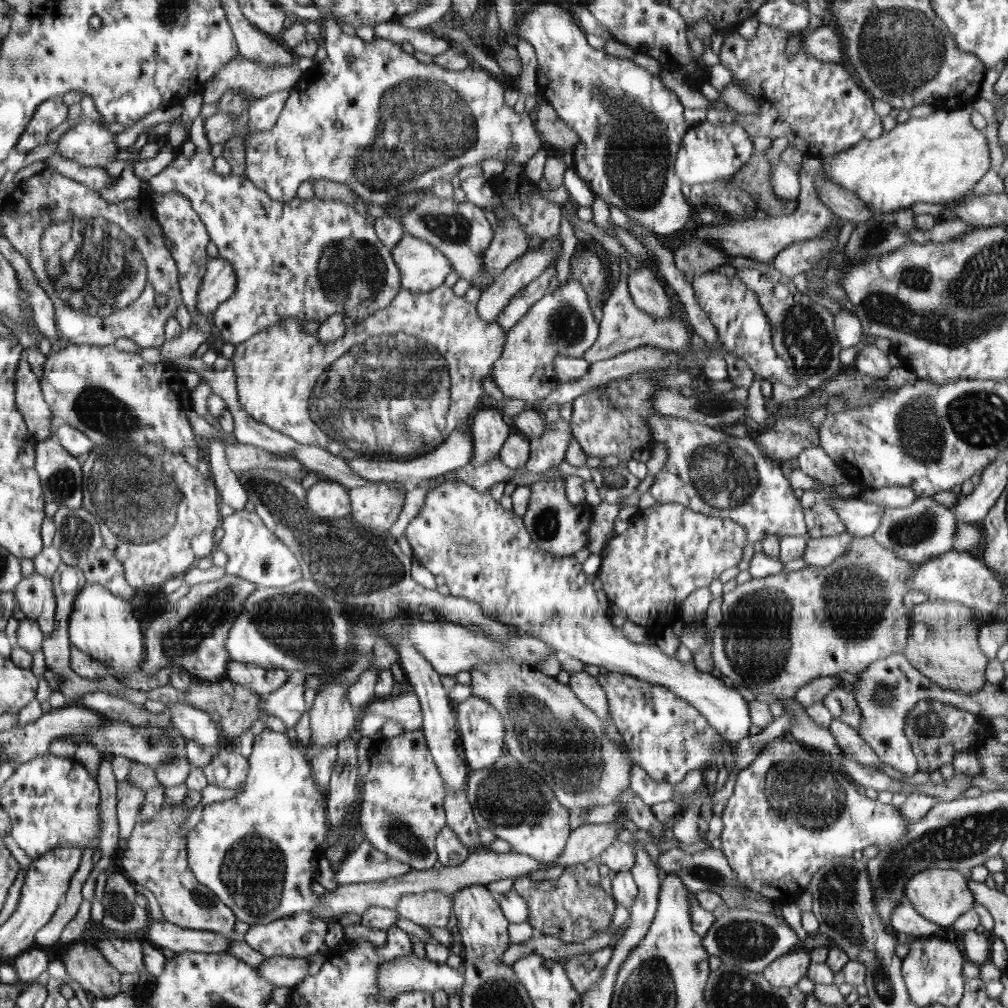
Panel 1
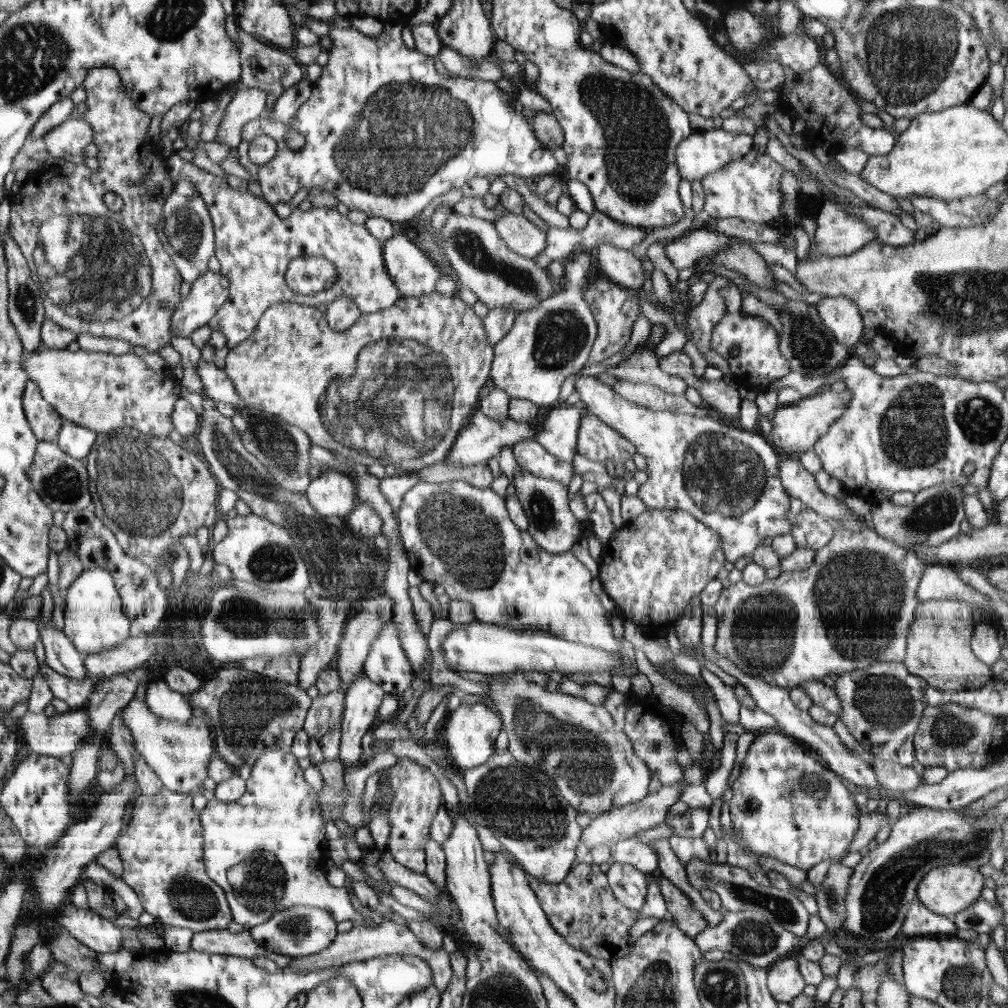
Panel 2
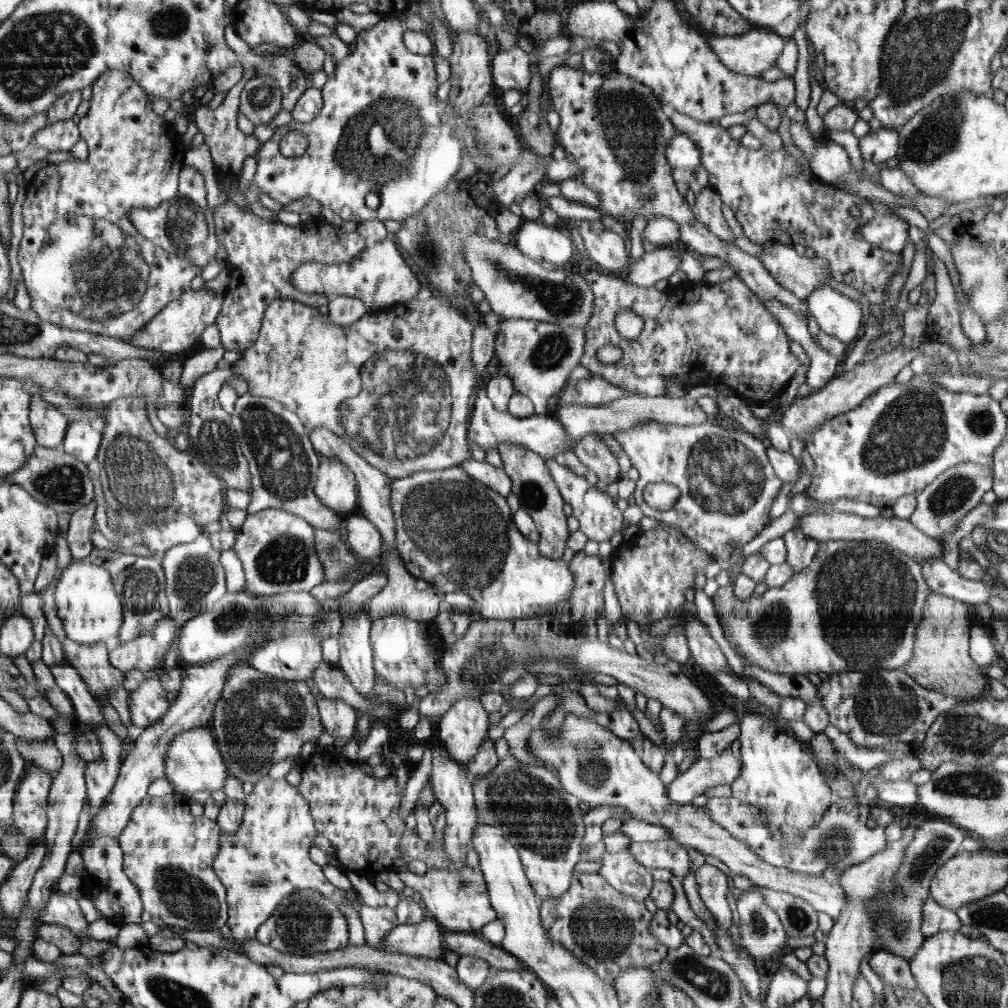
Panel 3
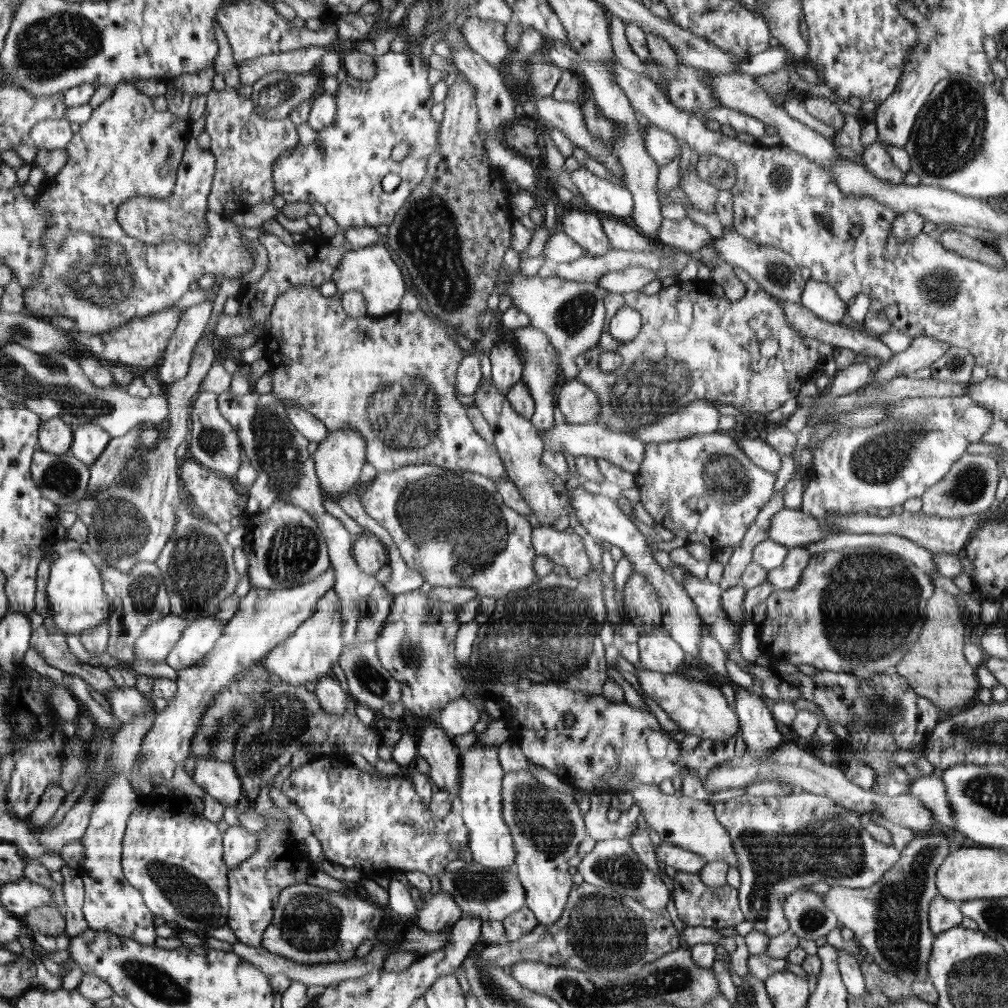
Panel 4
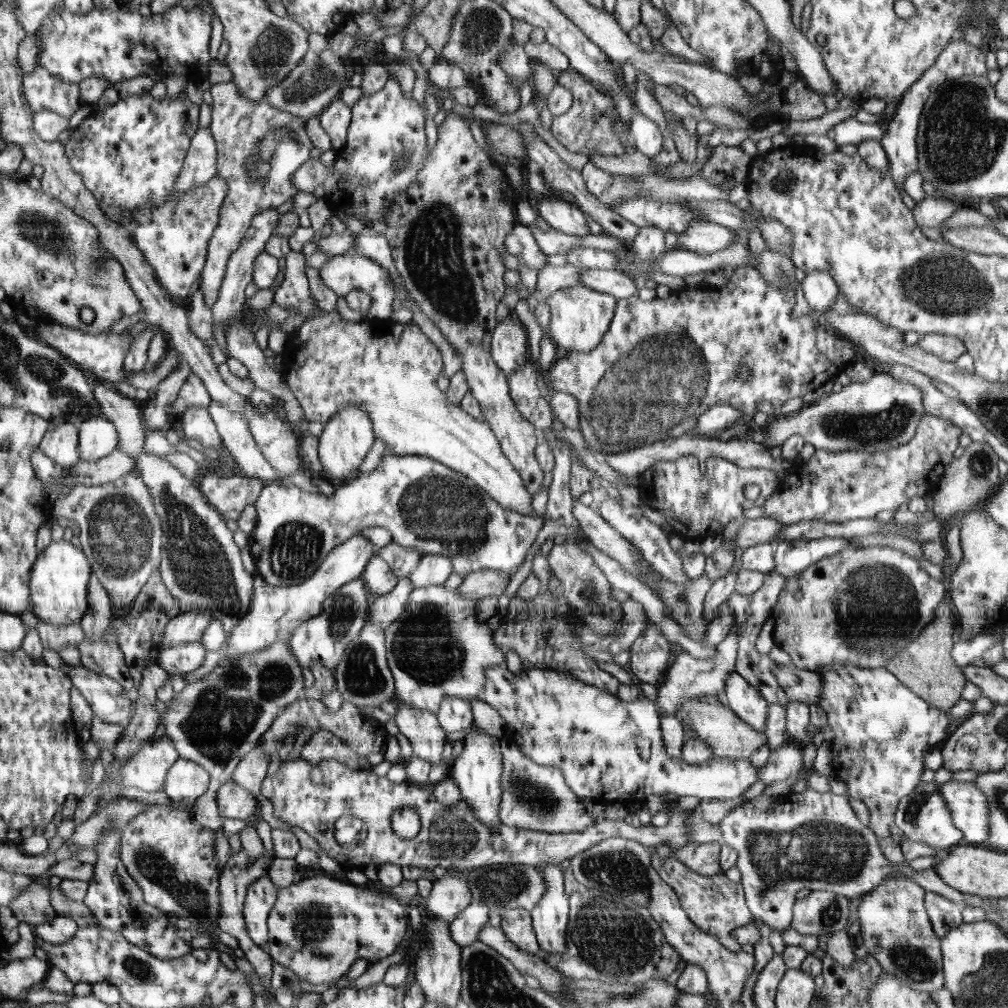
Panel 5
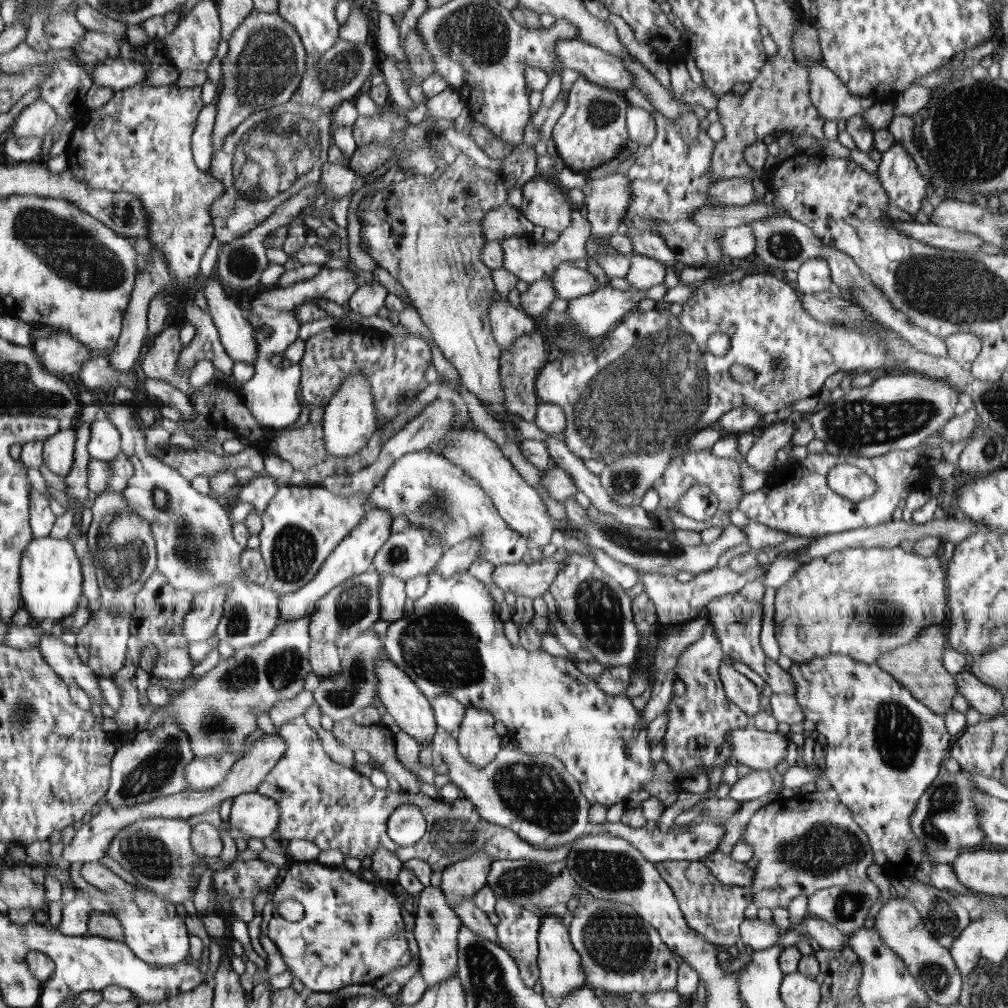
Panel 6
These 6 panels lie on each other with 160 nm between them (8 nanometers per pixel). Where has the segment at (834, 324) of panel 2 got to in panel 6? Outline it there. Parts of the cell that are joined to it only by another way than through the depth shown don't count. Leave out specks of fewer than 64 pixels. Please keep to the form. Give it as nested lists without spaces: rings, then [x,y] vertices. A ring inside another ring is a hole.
[[[826,259],[807,260],[799,266],[797,273],[795,287],[799,294],[820,293],[833,287],[829,262]]]

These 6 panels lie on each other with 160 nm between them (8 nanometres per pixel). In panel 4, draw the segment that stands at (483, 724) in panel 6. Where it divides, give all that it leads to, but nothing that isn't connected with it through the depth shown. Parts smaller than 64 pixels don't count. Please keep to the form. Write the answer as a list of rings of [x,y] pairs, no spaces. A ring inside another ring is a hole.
[[[474,745],[462,755],[462,781],[458,797],[458,811],[460,812],[466,827],[470,830],[470,851],[474,854],[473,862],[488,868],[509,868],[516,864],[516,842],[513,841],[512,830],[502,819],[502,780],[505,778],[504,766],[501,764],[499,747],[496,745]]]

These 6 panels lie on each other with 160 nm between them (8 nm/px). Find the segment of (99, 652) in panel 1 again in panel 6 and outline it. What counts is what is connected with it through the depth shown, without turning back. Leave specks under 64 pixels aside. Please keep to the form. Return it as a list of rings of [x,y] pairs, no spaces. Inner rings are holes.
[[[46,536],[32,540],[21,563],[21,596],[29,615],[40,622],[44,618],[63,620],[76,612],[82,590],[81,559],[74,552],[74,544],[67,539]]]

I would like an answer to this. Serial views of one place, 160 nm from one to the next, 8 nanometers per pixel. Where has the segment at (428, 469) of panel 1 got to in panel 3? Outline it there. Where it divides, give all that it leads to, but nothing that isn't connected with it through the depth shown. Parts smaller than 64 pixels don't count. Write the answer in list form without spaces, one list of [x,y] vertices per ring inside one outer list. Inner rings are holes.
[[[482,387],[478,391],[477,399],[474,400],[473,418],[470,420],[470,448],[478,444],[484,451],[487,448],[497,448],[501,443],[525,446],[541,457],[553,457],[555,454],[570,451],[574,444],[568,439],[568,433],[560,425],[557,418],[538,416],[534,414],[528,418],[514,418],[506,410],[500,412],[494,408],[492,401],[488,398],[487,390]]]

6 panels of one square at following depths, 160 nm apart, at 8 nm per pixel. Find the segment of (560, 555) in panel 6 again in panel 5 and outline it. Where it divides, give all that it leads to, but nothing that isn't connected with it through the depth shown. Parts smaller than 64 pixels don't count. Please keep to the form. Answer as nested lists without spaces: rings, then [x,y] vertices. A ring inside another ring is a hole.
[[[484,570],[468,574],[457,587],[457,592],[470,600],[499,596],[503,594],[510,575],[502,575],[494,570]]]

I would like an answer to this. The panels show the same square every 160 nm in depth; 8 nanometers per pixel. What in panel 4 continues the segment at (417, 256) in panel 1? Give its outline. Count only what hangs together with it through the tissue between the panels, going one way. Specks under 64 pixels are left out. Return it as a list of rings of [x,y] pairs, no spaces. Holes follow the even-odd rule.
[[[384,243],[347,251],[340,266],[333,272],[331,281],[336,285],[338,293],[360,292],[366,300],[369,317],[384,317],[400,311],[400,302],[410,289],[404,270]]]

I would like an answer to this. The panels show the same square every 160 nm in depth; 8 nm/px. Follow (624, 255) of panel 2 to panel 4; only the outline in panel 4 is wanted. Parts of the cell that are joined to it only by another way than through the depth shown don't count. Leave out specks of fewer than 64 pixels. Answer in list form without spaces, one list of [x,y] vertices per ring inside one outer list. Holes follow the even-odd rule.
[[[571,208],[562,215],[561,228],[588,256],[604,256],[612,248],[601,223],[602,217],[600,214],[593,215]]]

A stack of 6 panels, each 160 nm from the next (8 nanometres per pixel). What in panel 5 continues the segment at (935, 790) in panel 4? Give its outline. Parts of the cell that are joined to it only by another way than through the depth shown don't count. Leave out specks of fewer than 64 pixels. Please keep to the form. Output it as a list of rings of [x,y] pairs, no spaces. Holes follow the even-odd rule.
[[[958,781],[940,785],[940,793],[964,840],[983,846],[988,840],[988,803],[984,794],[976,785]]]

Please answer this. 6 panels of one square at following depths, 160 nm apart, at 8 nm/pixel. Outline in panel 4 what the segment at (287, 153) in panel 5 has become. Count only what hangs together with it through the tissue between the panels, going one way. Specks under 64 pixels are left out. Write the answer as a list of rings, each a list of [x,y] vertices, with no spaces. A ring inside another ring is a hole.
[[[212,88],[206,94],[206,124],[205,130],[210,135],[211,145],[209,150],[213,153],[217,163],[214,171],[213,186],[208,198],[208,210],[219,213],[230,222],[236,222],[244,213],[249,212],[249,208],[258,202],[270,203],[272,197],[277,195],[274,190],[272,180],[273,162],[284,151],[293,151],[299,143],[297,125],[289,117],[283,119],[270,119],[258,114],[254,103],[240,98],[237,90],[225,88],[222,91]],[[216,280],[212,288],[214,288],[214,293],[208,293],[206,301],[183,312],[176,331],[168,341],[164,357],[156,367],[158,369],[157,379],[164,386],[182,380],[189,372],[194,350],[212,314],[213,303],[218,294],[216,288],[220,288],[220,283]]]

